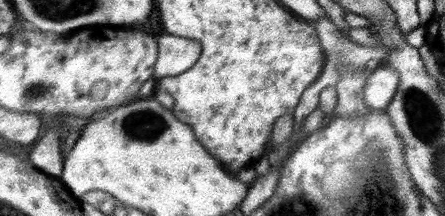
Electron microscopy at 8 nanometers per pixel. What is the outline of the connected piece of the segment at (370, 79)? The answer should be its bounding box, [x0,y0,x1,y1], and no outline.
[363,64,399,110]

